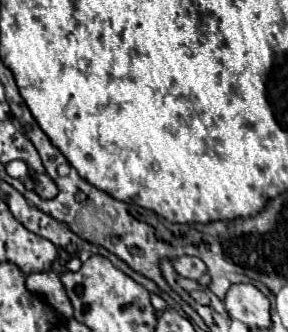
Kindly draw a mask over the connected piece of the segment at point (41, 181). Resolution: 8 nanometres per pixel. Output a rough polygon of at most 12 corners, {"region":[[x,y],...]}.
{"region":[[33,173],[41,199],[57,197],[57,185],[47,173]]}

